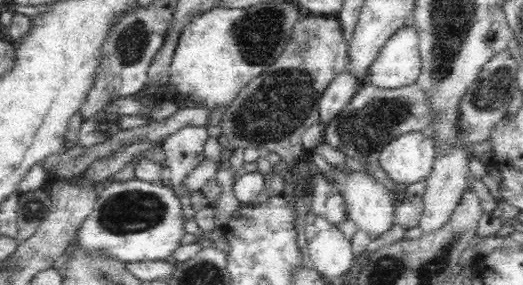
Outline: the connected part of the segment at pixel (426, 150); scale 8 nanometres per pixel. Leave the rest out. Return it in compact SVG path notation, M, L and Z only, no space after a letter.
M410 131L388 141L377 154L378 165L386 175L396 183L414 183L426 177L426 173L433 169L434 149L428 132Z

